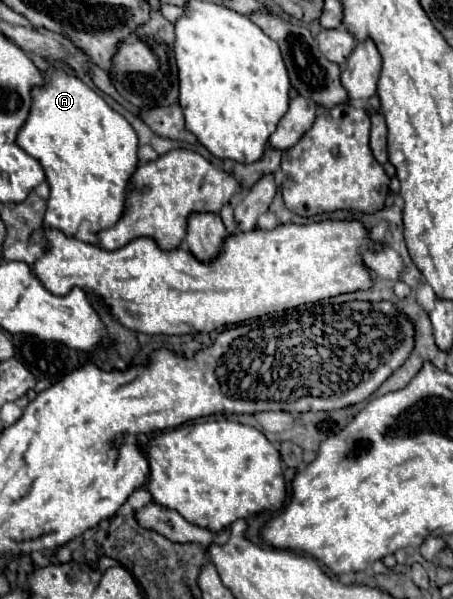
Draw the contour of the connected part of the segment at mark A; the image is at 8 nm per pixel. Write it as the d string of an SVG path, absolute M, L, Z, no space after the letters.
M57 69L43 71L45 87L33 89L33 105L31 113L17 135L17 145L35 157L45 173L47 183L51 187L51 197L47 201L45 227L53 227L63 231L67 237L75 237L77 227L83 219L91 221L91 231L99 233L101 229L113 227L123 211L129 195L129 179L137 171L137 135L125 117L115 113L93 89L89 89L81 79L61 73Z

